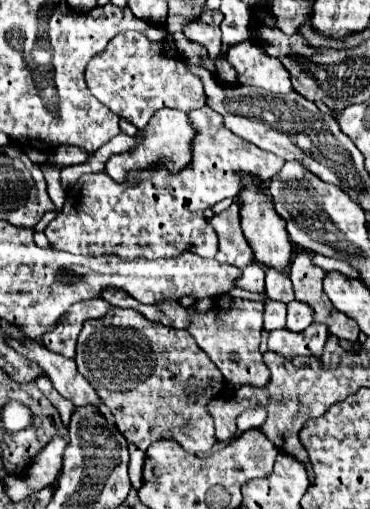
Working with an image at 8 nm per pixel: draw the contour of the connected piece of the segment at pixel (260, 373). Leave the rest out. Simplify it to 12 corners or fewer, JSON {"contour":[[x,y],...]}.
{"contour":[[264,303],[190,311],[190,335],[234,387],[262,387]]}

